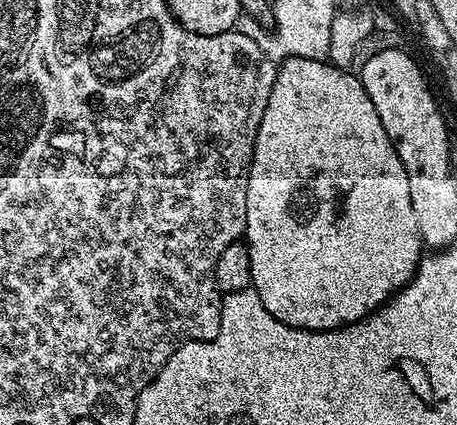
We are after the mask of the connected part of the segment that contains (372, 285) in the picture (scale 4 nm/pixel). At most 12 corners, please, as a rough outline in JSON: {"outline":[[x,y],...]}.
{"outline":[[279,62],[251,288],[341,329],[414,276],[410,179],[355,72]]}

